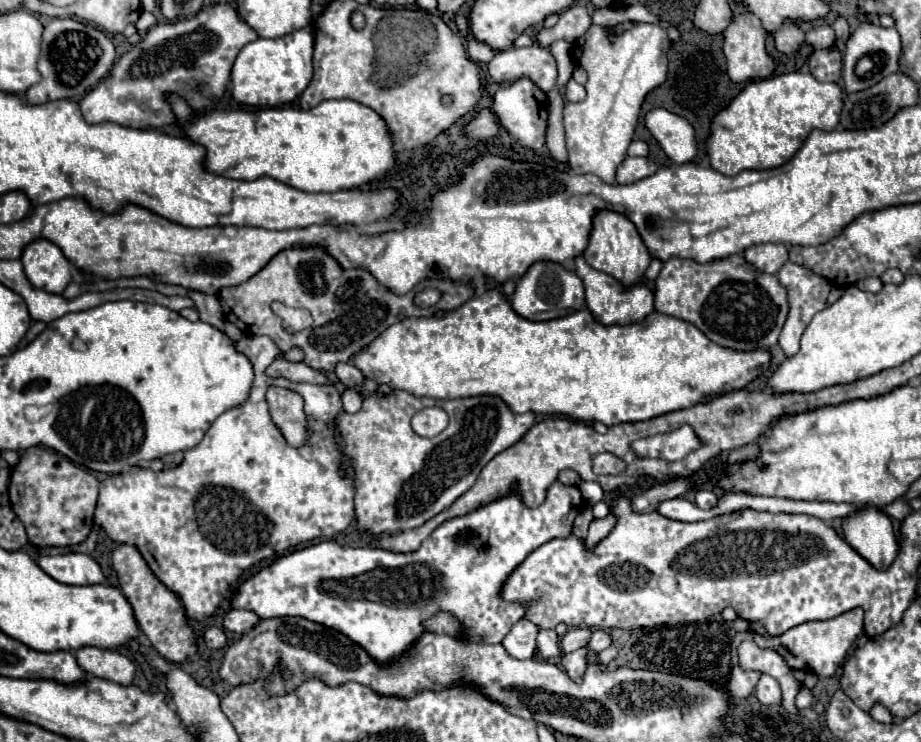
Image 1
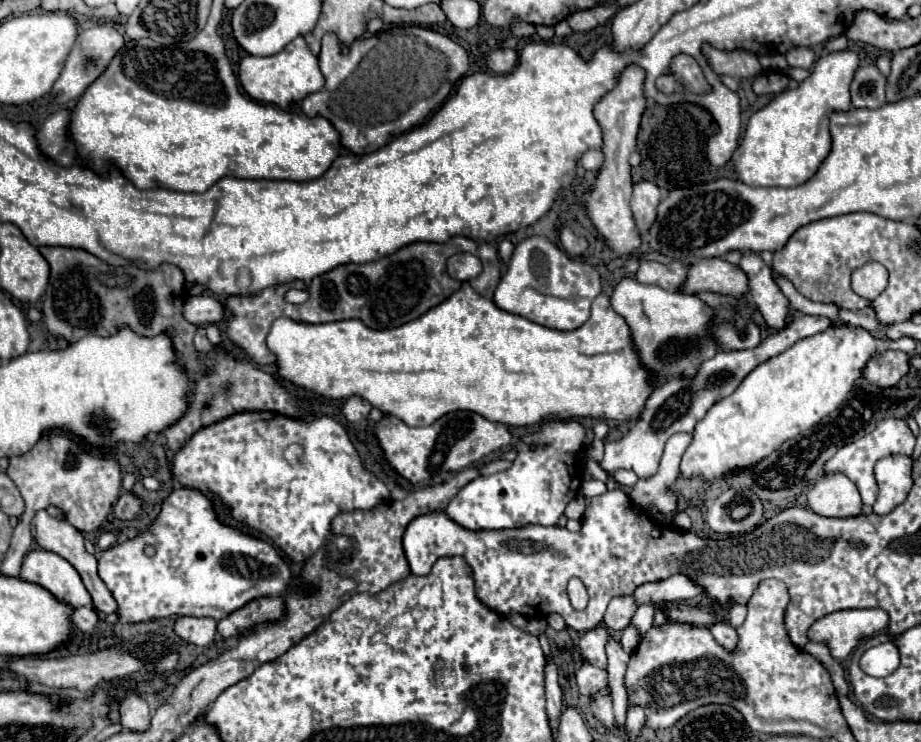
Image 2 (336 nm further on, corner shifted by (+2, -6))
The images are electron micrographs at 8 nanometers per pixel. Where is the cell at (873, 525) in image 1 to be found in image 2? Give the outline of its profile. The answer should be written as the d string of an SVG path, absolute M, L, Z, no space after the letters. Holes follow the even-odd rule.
M828 474L816 480L814 488L808 492L808 504L810 508L826 518L854 518L862 514L862 498L858 496L858 488L848 476L844 474Z

